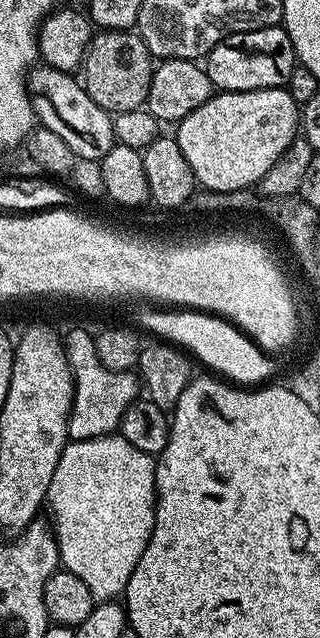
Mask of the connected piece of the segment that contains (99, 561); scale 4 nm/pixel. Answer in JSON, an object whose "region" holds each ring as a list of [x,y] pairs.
{"region":[[[119,434],[73,440],[64,445],[58,466],[54,466],[46,508],[52,511],[50,523],[56,533],[61,565],[86,582],[93,601],[115,601],[123,597],[126,582],[130,582],[130,574],[134,574],[134,566],[138,566],[138,558],[142,558],[142,550],[146,550],[152,537],[156,521],[156,461],[130,446]]]}

